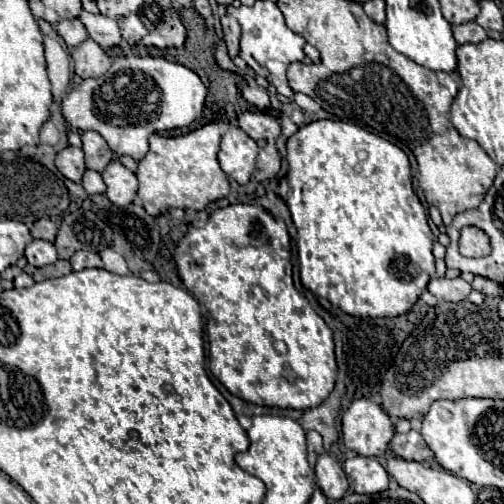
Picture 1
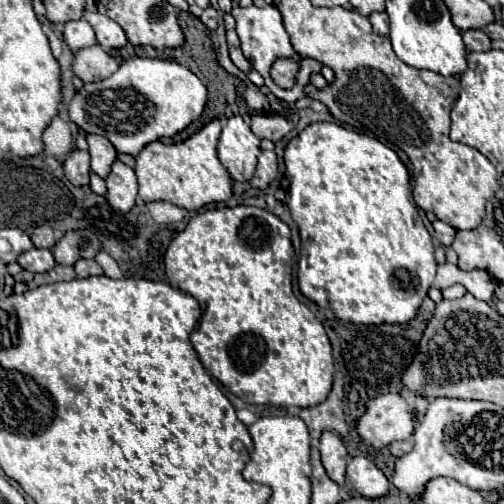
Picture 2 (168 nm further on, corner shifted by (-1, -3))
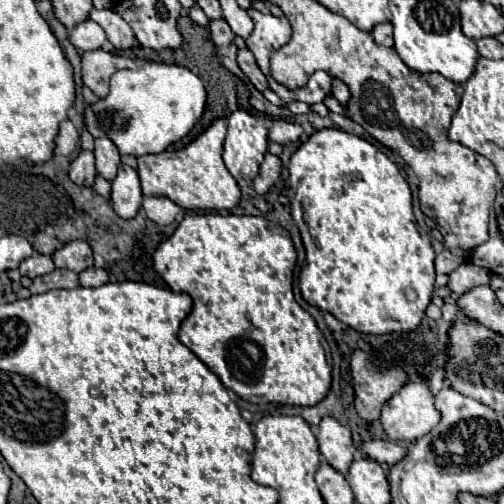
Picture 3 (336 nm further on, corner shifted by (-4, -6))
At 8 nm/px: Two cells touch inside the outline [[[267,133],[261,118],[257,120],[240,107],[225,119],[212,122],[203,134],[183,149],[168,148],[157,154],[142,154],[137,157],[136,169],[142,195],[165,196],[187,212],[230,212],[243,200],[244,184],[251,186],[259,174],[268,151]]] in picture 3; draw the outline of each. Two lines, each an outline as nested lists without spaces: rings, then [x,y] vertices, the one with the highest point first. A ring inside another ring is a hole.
[[[243,107],[224,120],[227,133],[222,152],[223,163],[241,188],[245,188],[244,184],[249,187],[259,174],[268,151],[268,129],[261,118],[257,120]]]
[[[218,119],[183,149],[168,148],[164,152],[137,157],[136,172],[140,178],[142,195],[165,196],[187,212],[230,212],[243,200],[241,192],[244,190],[223,163],[222,152],[226,133],[225,120]]]

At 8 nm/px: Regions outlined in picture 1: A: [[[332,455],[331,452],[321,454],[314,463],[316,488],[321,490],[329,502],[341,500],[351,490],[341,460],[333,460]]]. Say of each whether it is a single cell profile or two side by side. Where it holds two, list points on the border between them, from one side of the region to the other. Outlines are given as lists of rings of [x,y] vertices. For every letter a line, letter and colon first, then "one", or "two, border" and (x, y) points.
A: one

